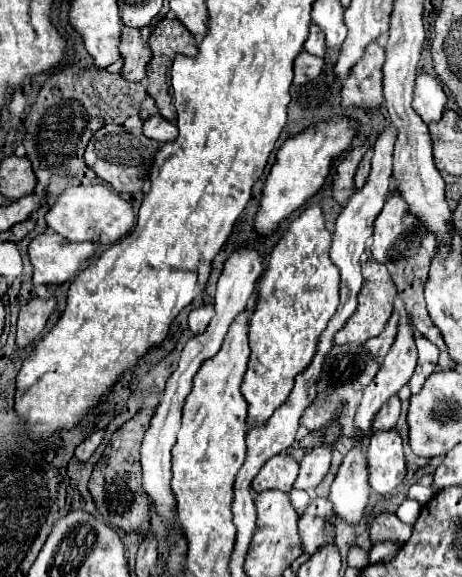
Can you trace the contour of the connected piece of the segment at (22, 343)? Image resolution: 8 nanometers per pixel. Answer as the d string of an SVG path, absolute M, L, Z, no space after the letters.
M34 297L20 309L18 325L16 325L16 347L18 349L24 349L36 339L36 335L44 329L54 305L56 305L54 297L46 301L40 297Z

